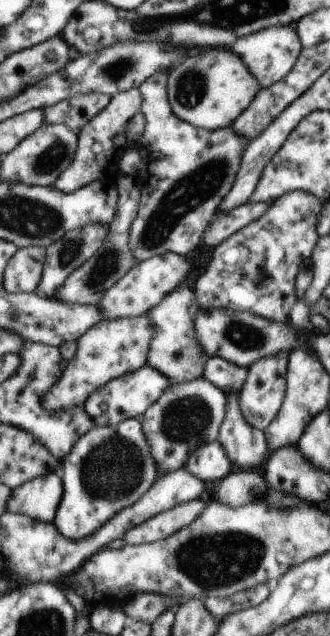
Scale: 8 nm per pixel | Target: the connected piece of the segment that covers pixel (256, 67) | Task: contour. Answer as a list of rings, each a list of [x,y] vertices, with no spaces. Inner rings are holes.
[[[291,26],[268,27],[264,30],[257,31],[244,38],[237,39],[229,51],[236,52],[238,56],[247,64],[251,72],[258,80],[260,80],[260,89],[267,89],[274,83],[285,79],[285,76],[293,69],[293,65],[299,57],[299,53],[303,48],[296,28]]]

